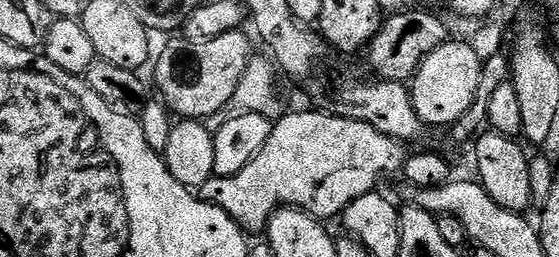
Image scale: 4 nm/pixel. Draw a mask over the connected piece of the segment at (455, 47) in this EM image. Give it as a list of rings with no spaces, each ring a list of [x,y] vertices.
[[[450,40],[444,42],[423,64],[411,79],[411,93],[415,112],[419,112],[421,121],[426,127],[452,127],[471,108],[475,96],[479,92],[479,80],[483,65],[482,55],[477,55],[475,47],[465,40]]]

